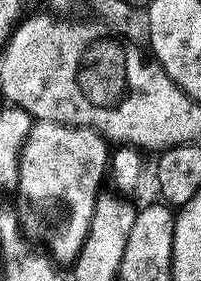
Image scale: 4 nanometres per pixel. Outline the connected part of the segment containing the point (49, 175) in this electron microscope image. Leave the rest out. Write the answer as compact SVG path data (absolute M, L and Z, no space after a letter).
M39 121L32 126L19 154L17 194L23 198L21 226L32 240L46 248L56 264L74 264L91 234L93 213L101 194L99 186L103 174L109 171L107 147L108 140L88 127Z

